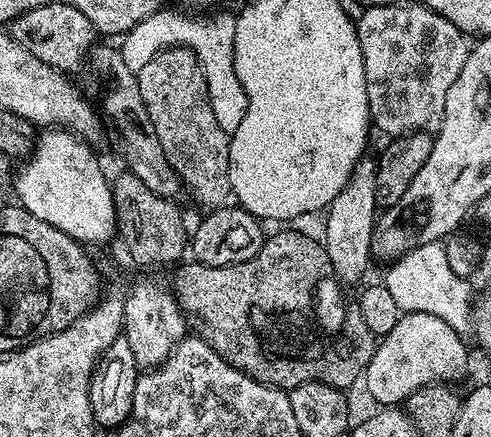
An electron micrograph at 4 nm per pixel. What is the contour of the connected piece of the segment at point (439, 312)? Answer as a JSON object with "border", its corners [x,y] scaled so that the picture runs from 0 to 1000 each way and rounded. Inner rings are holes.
{"border":[[[900,556],[851,558],[825,584],[794,606],[796,613],[782,632],[776,648],[800,673],[815,716],[859,714],[898,728],[929,760],[943,764],[963,741],[963,686],[959,668],[951,661],[953,643],[935,634],[916,616],[908,590],[908,572]]]}

